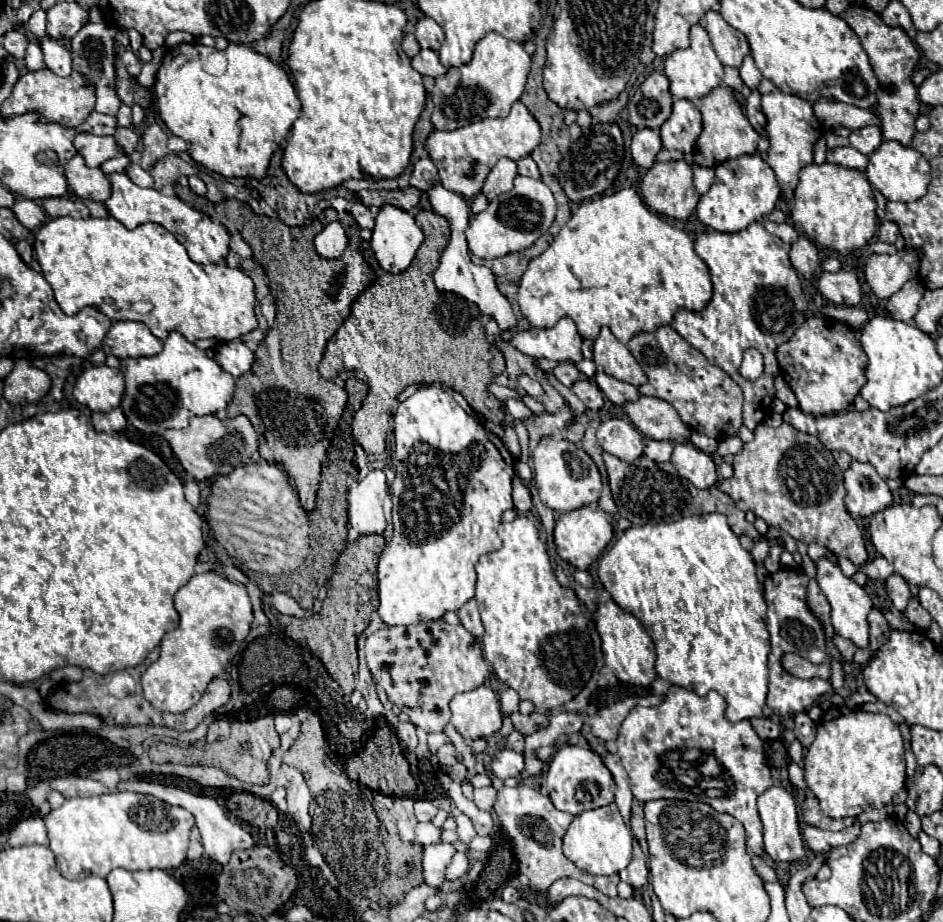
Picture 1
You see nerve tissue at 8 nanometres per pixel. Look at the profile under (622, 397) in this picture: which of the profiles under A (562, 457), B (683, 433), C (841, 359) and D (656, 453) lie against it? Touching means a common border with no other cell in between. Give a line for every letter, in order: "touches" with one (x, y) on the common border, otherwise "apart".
A: apart
B: touches (632, 401)
C: apart
D: apart

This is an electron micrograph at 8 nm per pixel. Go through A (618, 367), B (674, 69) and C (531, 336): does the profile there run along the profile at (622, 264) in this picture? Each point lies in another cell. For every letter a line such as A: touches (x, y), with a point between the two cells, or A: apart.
A: touches (610, 332)
B: apart
C: touches (558, 320)

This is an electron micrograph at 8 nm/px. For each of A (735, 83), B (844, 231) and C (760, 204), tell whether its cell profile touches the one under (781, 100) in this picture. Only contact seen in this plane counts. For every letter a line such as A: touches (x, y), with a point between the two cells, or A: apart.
A: apart
B: touches (798, 179)
C: touches (774, 176)

